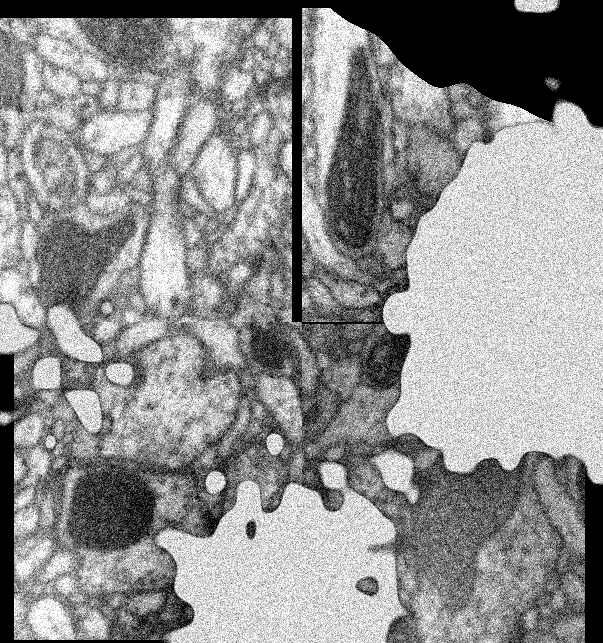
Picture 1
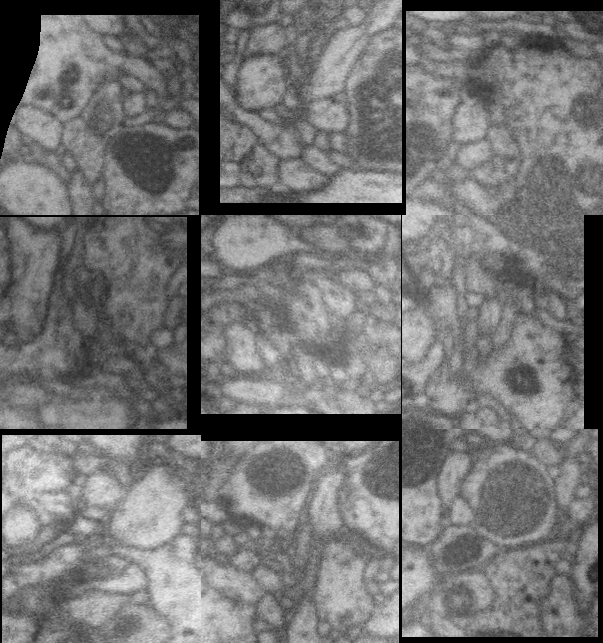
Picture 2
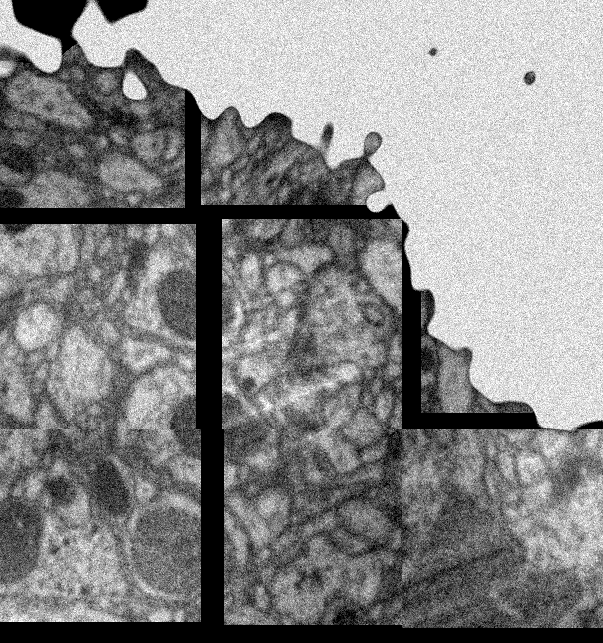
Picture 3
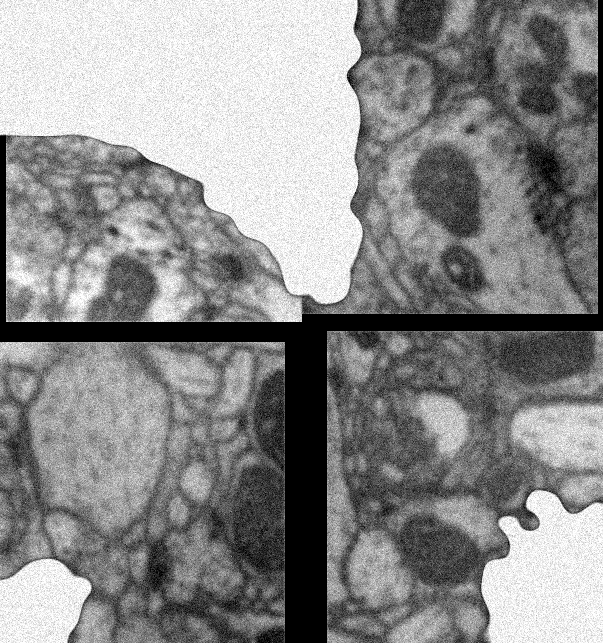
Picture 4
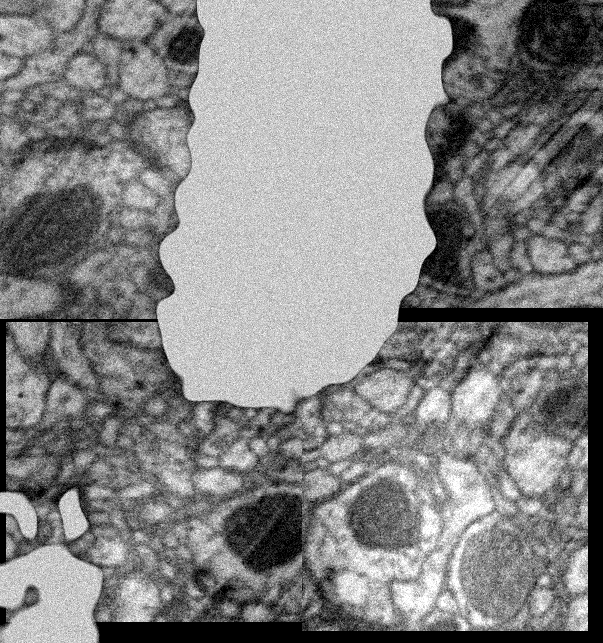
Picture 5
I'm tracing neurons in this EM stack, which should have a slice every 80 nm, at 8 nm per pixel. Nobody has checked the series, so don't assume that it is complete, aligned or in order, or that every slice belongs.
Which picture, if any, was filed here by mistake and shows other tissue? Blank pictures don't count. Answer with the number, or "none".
4

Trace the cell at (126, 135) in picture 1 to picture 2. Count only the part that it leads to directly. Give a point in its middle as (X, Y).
(295, 174)

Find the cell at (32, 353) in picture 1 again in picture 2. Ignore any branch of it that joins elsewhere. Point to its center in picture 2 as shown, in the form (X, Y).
(412, 337)

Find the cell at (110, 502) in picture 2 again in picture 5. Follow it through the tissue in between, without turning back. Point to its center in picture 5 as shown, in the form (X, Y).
(109, 553)

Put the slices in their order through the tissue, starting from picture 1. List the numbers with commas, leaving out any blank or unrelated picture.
1, 5, 3, 2

